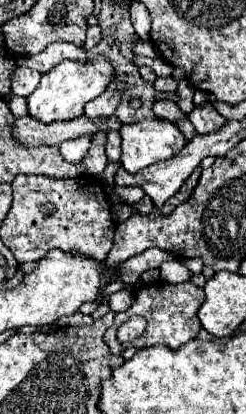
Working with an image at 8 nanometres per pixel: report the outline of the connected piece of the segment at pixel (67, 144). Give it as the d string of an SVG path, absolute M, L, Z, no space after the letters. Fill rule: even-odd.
M82 135L82 137L76 137L76 139L70 139L70 141L64 141L60 145L60 153L66 161L70 163L80 163L82 157L86 155L90 147L90 135Z

